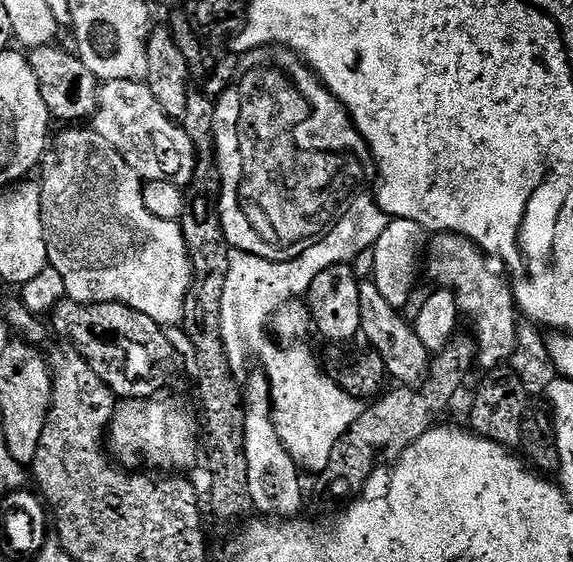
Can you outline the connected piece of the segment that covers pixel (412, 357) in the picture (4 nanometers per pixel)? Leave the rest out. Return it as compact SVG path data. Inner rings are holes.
M363 279L358 287L358 305L361 312L361 325L359 330L362 338L367 338L370 350L376 351L385 361L387 374L399 385L415 385L428 374L432 356L420 337L415 332L414 326L402 319L400 310L389 305L389 301L382 296L381 291L373 279Z

